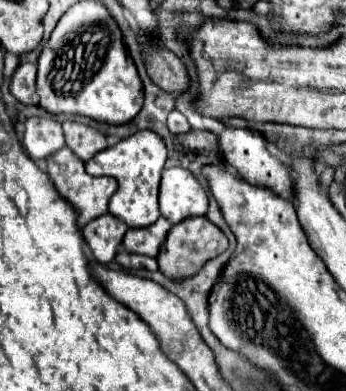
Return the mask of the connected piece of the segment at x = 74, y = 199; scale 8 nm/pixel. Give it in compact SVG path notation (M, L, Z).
M67 146L61 148L61 152L53 152L53 156L49 156L49 160L45 160L45 162L47 162L47 174L53 180L57 192L75 208L75 212L79 212L79 216L77 216L79 228L83 228L89 220L95 220L97 216L101 216L101 214L107 212L109 198L117 190L117 180L89 176L85 172L83 160L79 160Z

